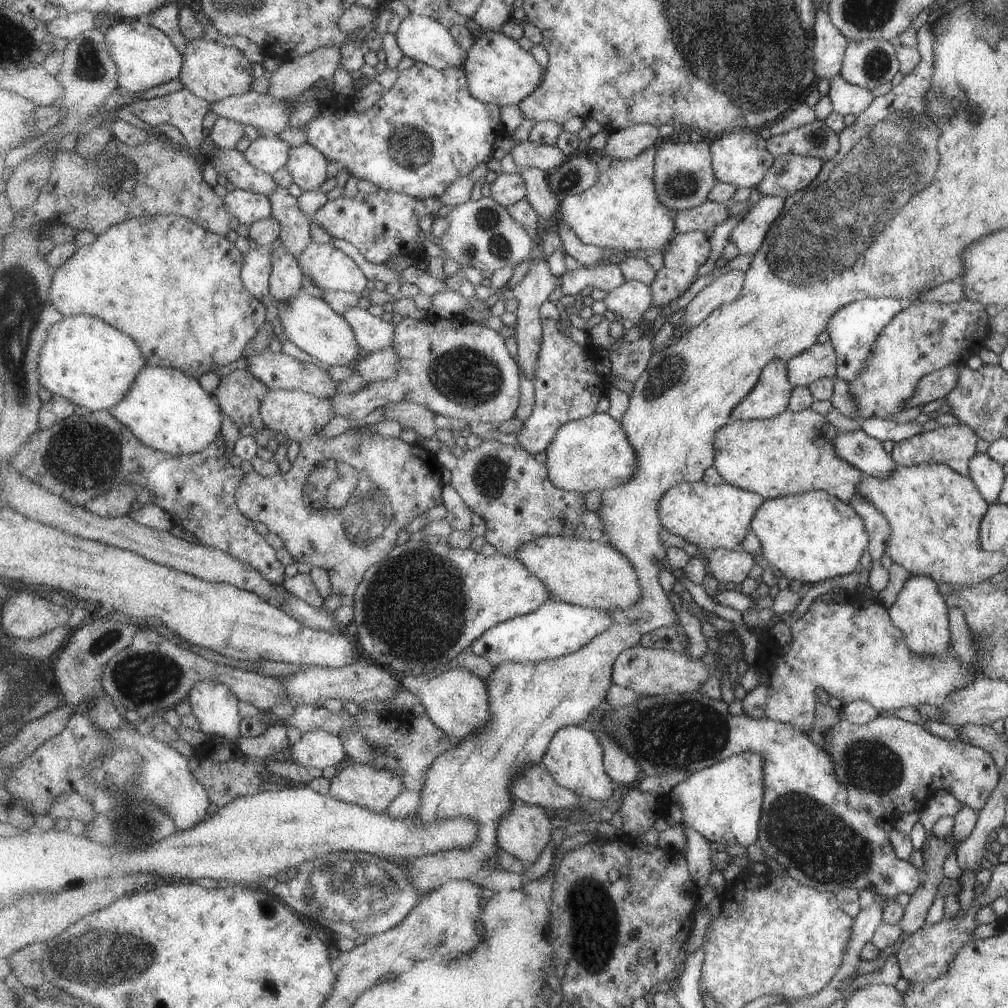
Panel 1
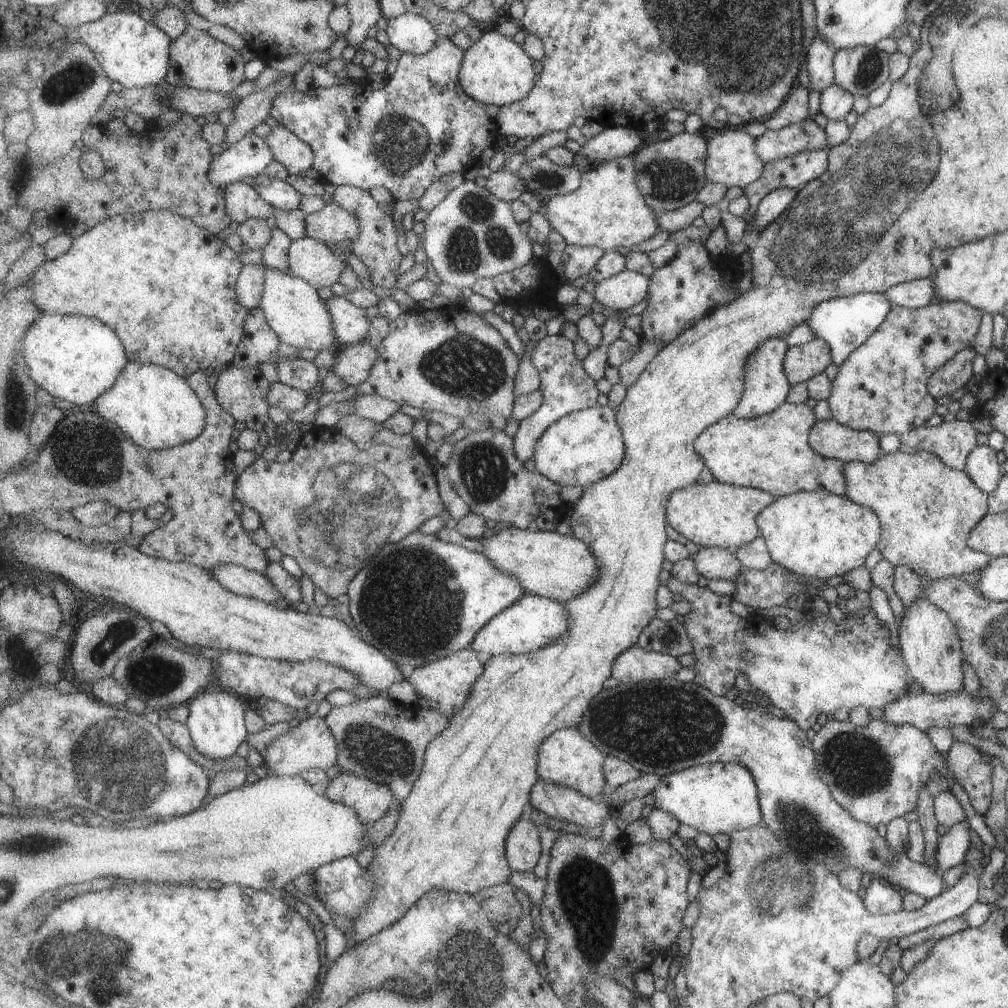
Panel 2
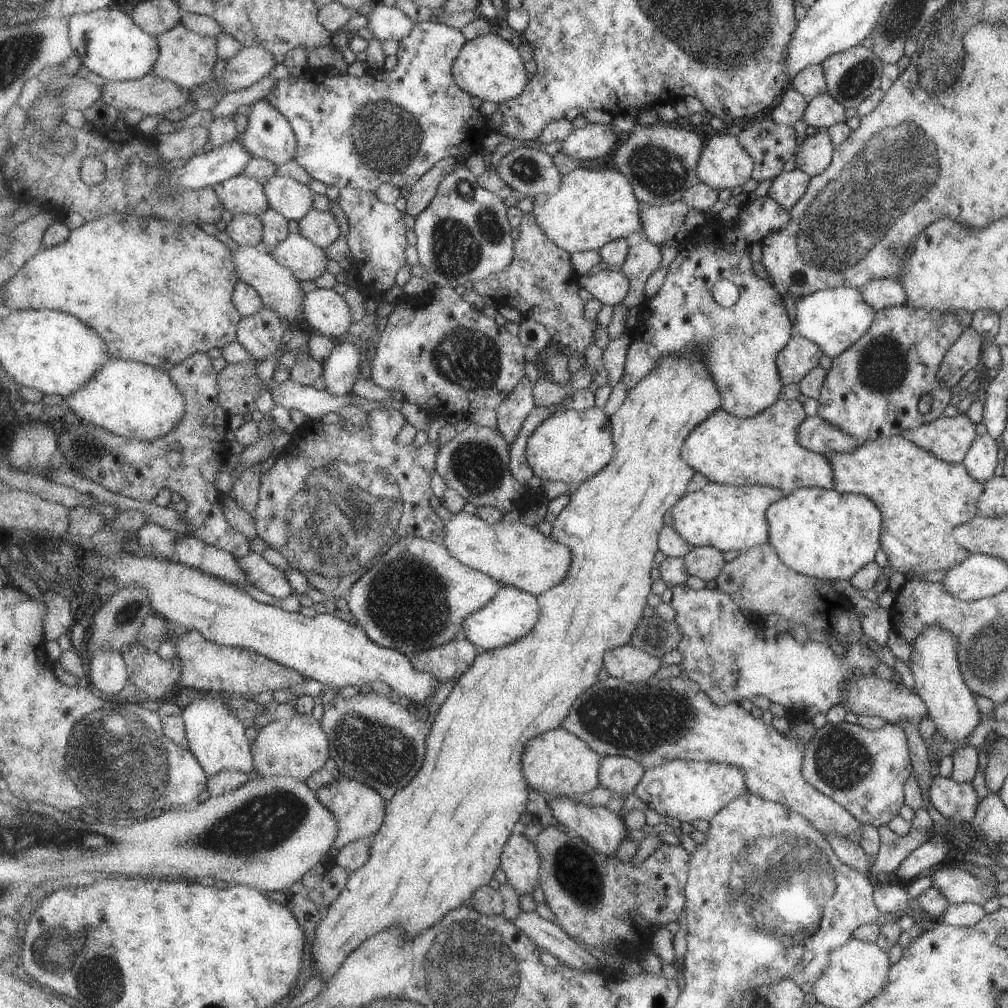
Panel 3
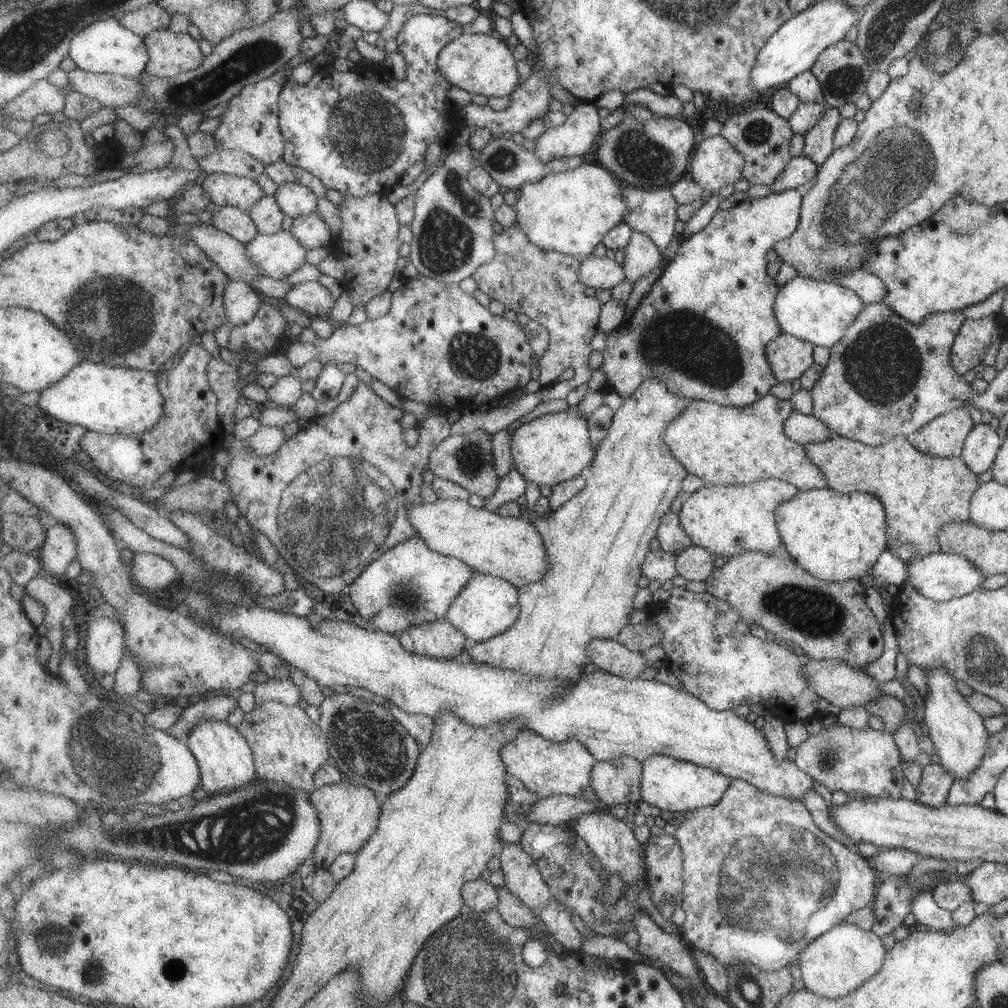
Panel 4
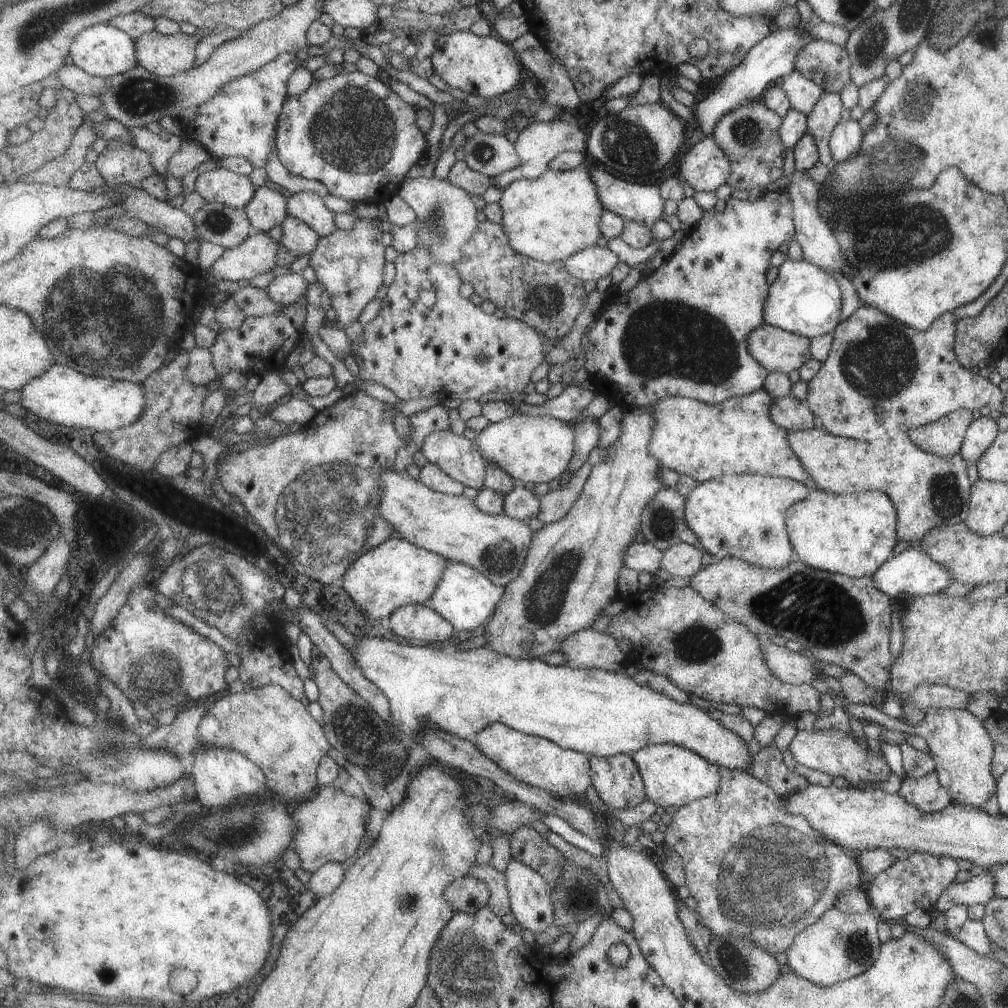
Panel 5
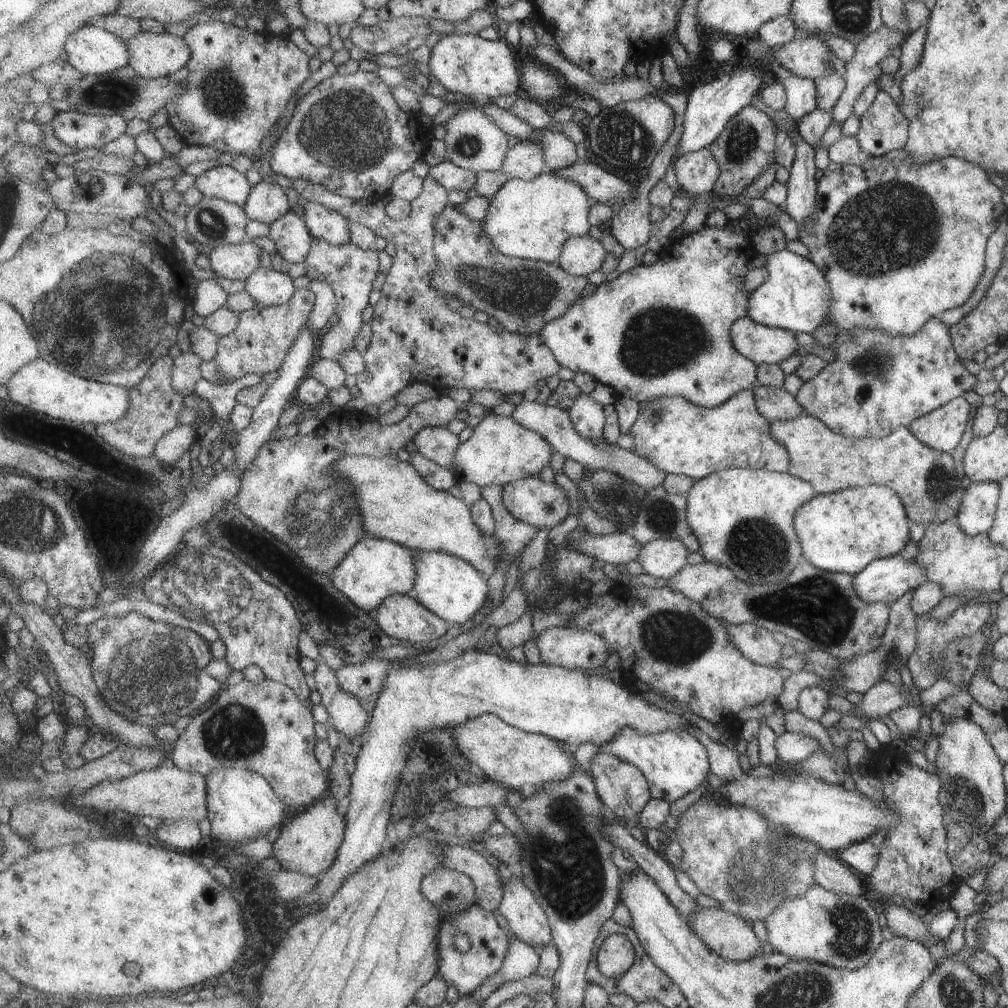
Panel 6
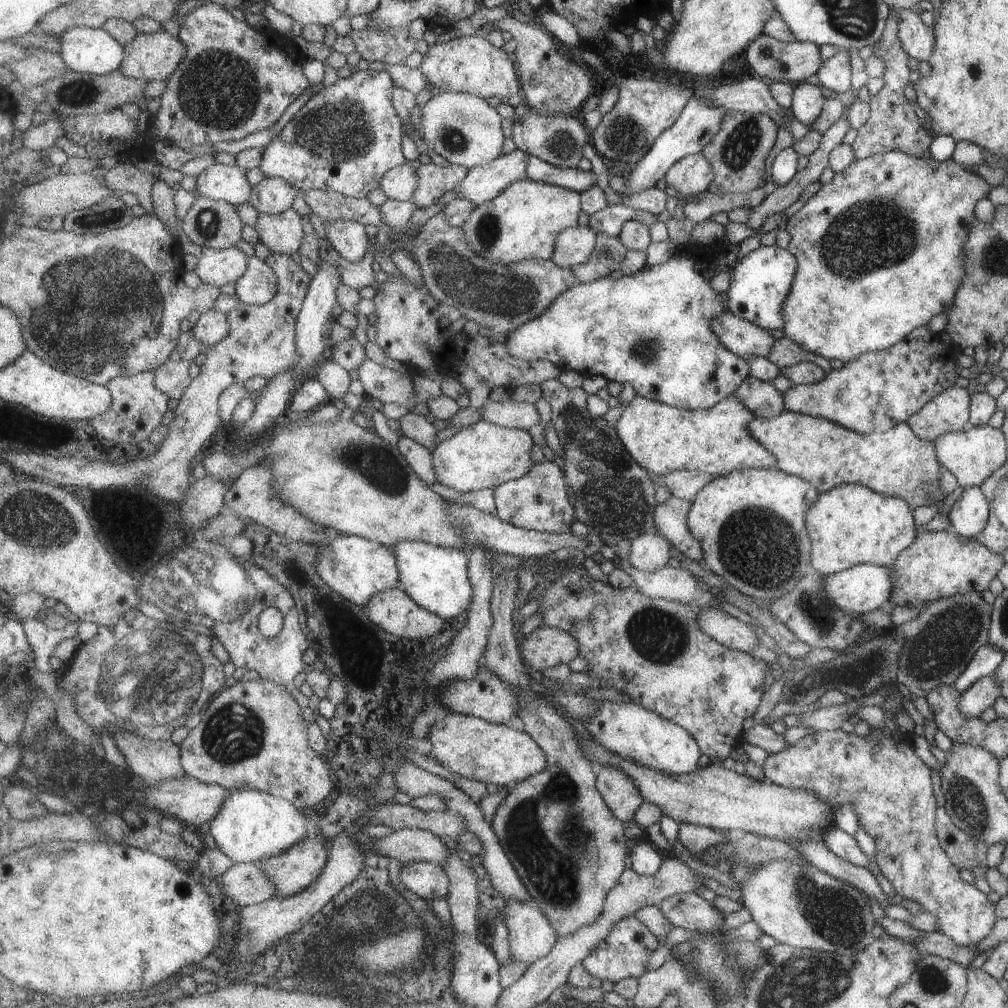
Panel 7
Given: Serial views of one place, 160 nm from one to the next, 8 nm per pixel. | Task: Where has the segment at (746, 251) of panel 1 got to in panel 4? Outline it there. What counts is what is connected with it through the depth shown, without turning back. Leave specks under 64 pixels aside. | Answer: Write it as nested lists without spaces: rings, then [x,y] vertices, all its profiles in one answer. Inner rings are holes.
[[[802,154],[791,157],[785,170],[769,185],[769,190],[771,193],[780,193],[799,188],[807,180],[811,180],[817,172],[818,166],[809,157]]]

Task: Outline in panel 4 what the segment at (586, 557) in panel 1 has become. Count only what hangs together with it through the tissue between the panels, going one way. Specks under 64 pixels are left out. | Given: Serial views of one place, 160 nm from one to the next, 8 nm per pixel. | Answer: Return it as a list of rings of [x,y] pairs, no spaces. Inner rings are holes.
[[[441,499],[435,503],[421,503],[408,508],[408,517],[417,529],[419,536],[437,552],[466,562],[474,571],[484,575],[493,575],[508,580],[517,588],[527,586],[541,580],[549,570],[550,561],[544,543],[544,538],[535,528],[535,524],[522,517],[502,517],[485,508],[475,508],[467,501]]]

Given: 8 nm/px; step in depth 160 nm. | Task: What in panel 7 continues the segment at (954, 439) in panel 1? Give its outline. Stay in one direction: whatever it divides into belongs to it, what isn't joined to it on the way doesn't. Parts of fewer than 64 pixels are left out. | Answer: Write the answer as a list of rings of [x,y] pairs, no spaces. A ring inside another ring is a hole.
[[[951,386],[930,402],[923,404],[923,407],[905,422],[915,436],[932,442],[943,435],[943,432],[962,430],[961,426],[968,422],[967,402],[969,402],[967,387]]]

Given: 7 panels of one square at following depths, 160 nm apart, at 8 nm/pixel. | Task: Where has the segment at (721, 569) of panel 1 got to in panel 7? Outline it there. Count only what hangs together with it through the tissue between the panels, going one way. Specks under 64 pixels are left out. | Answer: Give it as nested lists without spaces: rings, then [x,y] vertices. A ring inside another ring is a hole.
[[[658,532],[641,534],[631,543],[629,562],[642,572],[656,572],[666,568],[671,560],[671,543]]]

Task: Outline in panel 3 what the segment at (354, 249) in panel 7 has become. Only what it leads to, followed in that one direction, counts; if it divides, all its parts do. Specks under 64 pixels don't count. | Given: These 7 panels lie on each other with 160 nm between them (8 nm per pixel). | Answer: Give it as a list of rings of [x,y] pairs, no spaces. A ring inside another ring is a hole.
[[[276,174],[265,188],[271,208],[283,213],[294,225],[314,208],[315,193],[294,178]]]

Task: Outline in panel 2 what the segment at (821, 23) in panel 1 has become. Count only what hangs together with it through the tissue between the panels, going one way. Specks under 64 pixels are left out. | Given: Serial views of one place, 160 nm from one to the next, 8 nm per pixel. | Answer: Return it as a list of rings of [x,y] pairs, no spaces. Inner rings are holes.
[[[819,34],[813,37],[807,48],[804,62],[809,79],[809,90],[821,92],[833,83],[832,58],[835,51]]]

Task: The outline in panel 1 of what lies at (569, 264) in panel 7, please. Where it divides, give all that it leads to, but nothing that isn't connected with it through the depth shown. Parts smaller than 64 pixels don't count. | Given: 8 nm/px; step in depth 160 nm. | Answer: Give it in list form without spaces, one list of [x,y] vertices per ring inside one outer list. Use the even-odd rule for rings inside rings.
[[[625,281],[620,287],[607,293],[604,308],[639,324],[645,312],[654,306],[654,292],[651,285],[641,281]]]

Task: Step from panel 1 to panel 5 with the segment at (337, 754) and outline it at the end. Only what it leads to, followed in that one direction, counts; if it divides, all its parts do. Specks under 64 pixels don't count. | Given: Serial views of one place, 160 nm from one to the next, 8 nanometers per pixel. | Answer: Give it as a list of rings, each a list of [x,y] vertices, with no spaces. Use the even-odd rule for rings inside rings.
[[[267,685],[258,689],[244,689],[218,700],[205,715],[200,724],[202,747],[211,745],[227,747],[242,752],[256,762],[266,774],[270,792],[286,801],[304,800],[315,793],[320,786],[318,768],[322,758],[332,750],[324,726],[315,720],[301,700],[297,700],[287,689],[279,685]]]

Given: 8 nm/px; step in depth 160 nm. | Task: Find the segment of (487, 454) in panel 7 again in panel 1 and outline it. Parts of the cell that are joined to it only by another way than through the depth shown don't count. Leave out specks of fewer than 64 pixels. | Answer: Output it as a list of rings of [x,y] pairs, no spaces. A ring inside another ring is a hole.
[[[609,412],[595,413],[564,424],[545,451],[550,479],[566,491],[586,495],[629,482],[638,471],[637,454],[623,425]]]

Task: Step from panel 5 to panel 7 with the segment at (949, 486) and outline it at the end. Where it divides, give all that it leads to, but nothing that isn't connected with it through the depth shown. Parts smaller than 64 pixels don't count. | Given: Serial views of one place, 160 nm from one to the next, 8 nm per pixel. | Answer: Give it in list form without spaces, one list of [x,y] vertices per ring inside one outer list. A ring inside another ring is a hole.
[[[785,410],[773,418],[756,417],[749,428],[751,436],[773,454],[776,469],[809,481],[819,494],[842,483],[859,484],[885,497],[901,498],[913,510],[927,505],[927,482],[940,476],[934,445],[915,436],[905,421],[883,433],[862,434],[825,418]]]

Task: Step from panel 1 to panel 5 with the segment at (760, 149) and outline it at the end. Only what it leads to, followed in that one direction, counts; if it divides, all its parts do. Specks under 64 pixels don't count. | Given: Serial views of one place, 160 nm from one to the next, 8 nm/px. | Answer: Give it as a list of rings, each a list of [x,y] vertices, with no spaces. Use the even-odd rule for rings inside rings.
[[[713,136],[701,139],[691,147],[680,164],[683,182],[695,191],[711,192],[727,183],[732,162]]]

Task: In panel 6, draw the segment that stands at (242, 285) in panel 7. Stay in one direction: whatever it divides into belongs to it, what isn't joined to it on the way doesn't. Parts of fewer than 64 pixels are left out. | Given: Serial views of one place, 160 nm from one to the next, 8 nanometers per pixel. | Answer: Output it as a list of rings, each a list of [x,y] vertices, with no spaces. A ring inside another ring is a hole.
[[[260,266],[247,280],[245,290],[262,305],[282,305],[293,298],[296,280],[287,273]]]

